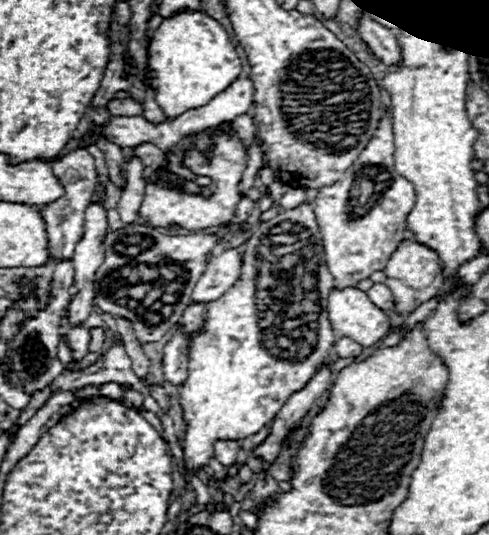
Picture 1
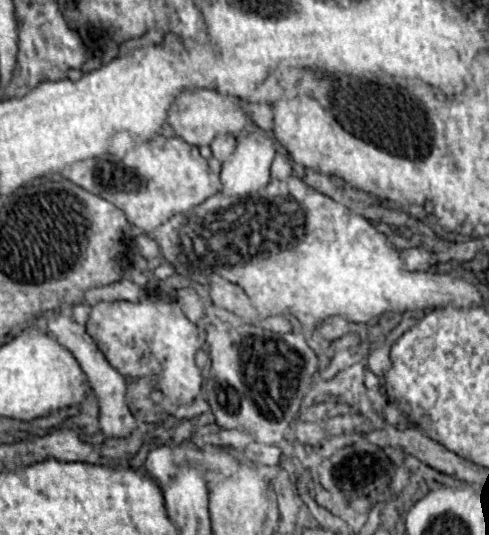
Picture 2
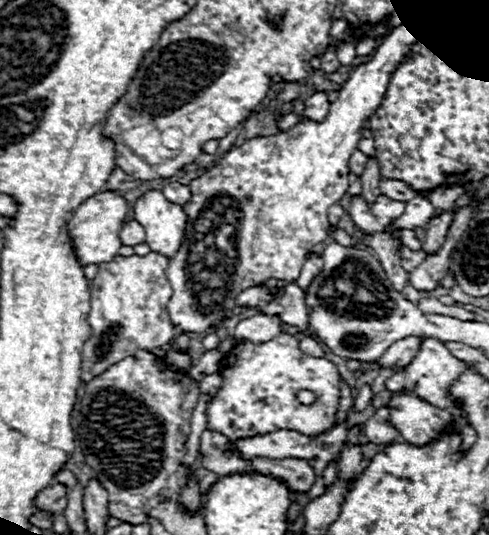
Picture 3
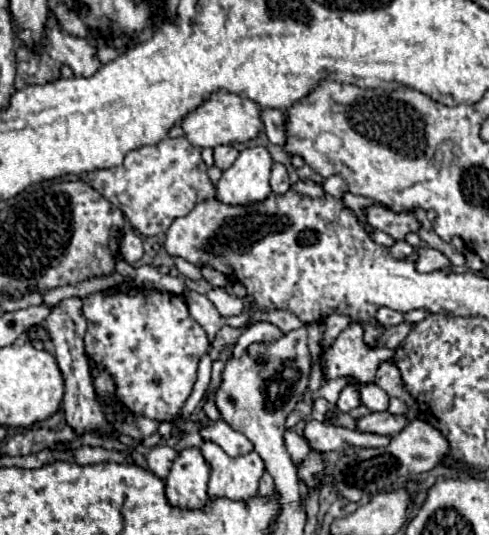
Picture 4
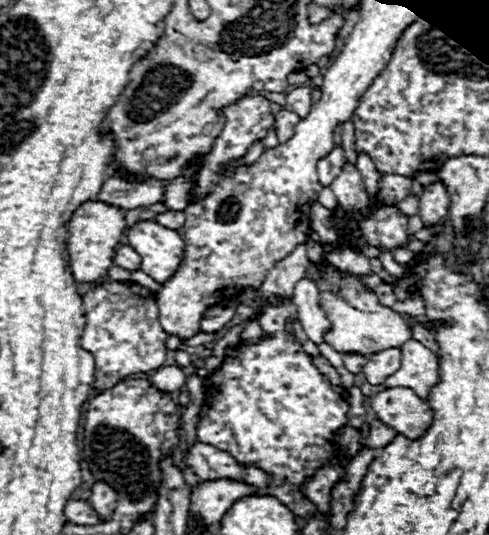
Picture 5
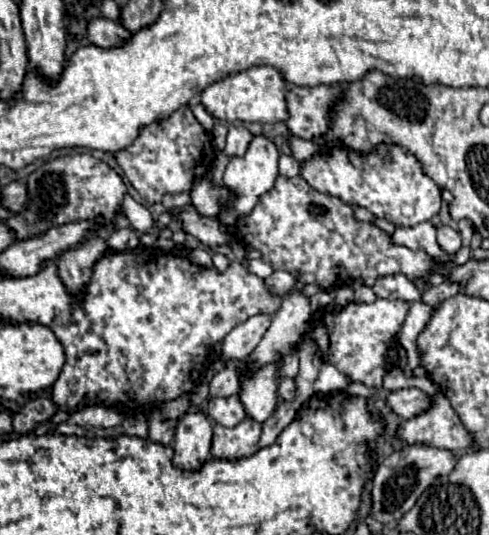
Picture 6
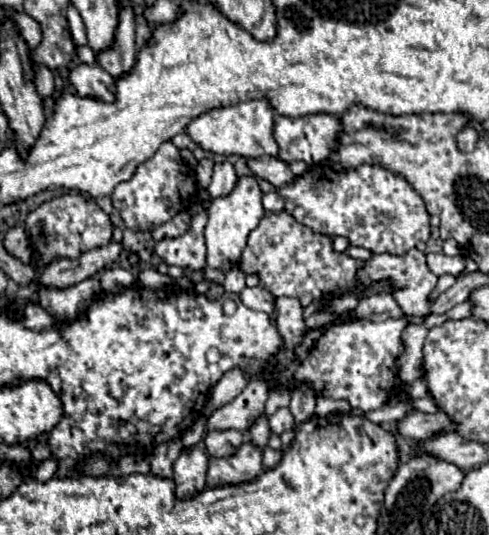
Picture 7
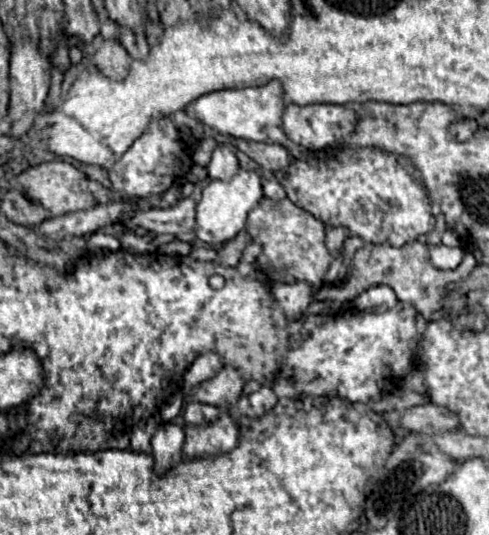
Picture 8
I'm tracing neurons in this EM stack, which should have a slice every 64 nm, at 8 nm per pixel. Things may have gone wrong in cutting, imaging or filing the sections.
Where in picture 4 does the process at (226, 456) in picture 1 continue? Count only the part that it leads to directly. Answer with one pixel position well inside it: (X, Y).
(430, 260)

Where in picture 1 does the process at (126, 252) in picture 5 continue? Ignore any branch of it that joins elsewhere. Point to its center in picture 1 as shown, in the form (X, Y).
(379, 294)

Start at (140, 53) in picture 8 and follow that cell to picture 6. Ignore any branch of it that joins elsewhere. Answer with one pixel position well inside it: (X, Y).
(142, 11)

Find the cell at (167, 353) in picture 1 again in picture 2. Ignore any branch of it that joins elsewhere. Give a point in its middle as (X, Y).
(336, 327)

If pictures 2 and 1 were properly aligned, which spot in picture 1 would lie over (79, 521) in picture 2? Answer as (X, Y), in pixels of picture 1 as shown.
(40, 74)

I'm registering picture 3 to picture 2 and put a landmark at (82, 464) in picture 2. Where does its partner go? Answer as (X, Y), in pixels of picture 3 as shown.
(346, 501)

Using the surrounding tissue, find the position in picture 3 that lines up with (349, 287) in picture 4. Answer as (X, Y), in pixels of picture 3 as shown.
(309, 183)

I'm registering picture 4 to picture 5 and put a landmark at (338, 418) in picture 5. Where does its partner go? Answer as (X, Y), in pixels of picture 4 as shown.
(158, 417)

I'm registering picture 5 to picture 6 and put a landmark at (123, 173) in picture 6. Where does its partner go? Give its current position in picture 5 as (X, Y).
(122, 377)

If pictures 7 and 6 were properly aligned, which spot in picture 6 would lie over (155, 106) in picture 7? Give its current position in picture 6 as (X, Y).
(176, 69)

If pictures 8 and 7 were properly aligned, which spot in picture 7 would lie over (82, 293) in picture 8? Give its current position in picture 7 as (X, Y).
(94, 330)

